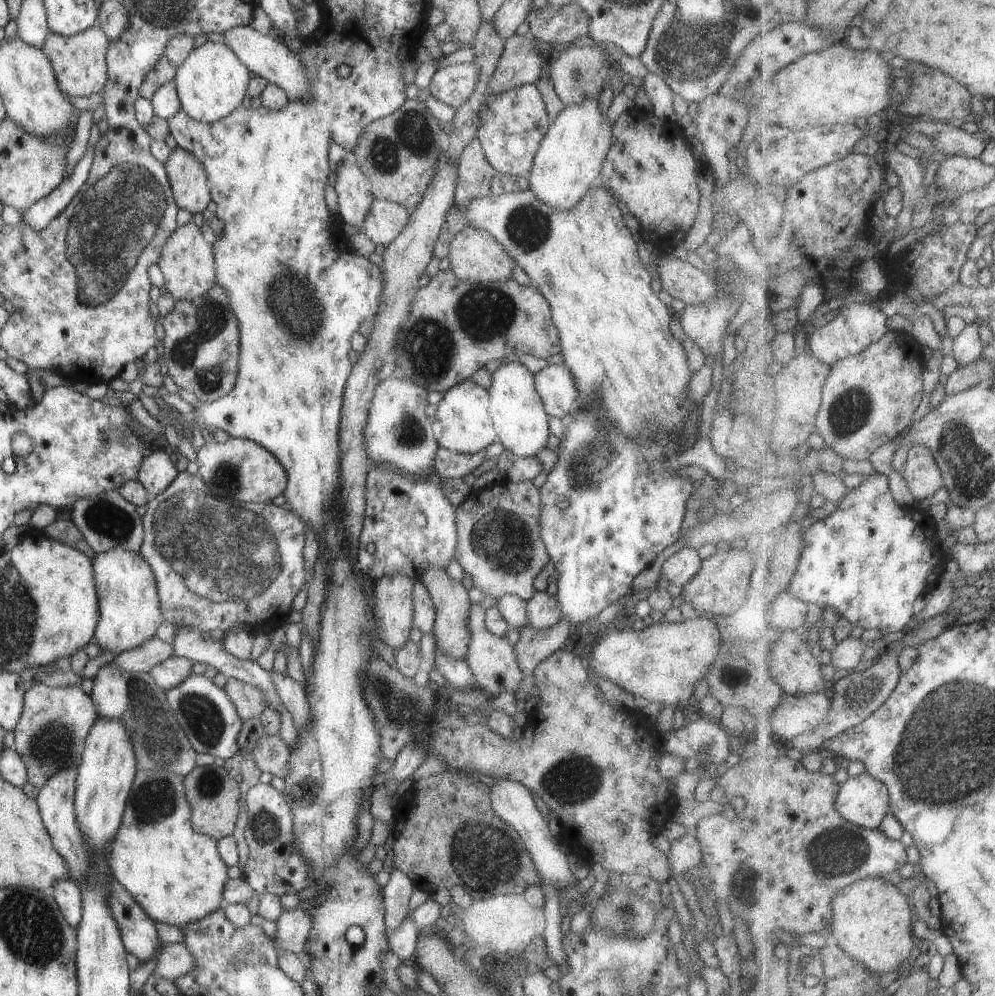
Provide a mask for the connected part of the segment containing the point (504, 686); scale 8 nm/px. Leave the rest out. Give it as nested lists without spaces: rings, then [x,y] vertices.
[[[479,603],[470,604],[468,617],[466,618],[470,641],[464,659],[473,675],[475,686],[479,689],[483,688],[485,694],[492,698],[502,692],[507,692],[507,690],[516,691],[524,676],[517,664],[514,648],[507,639],[504,636],[495,636],[485,628],[485,615],[486,610]]]

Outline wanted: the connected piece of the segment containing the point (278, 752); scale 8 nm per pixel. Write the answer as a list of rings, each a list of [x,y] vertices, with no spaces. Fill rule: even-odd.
[[[261,735],[250,752],[255,766],[271,776],[285,776],[284,763],[289,756],[287,744],[278,735]]]

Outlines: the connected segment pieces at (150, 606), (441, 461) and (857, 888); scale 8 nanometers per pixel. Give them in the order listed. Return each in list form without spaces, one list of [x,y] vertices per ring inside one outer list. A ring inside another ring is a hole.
[[[114,546],[92,556],[92,579],[98,602],[98,621],[92,639],[102,650],[128,651],[149,640],[163,621],[156,582],[147,561],[138,553]]]
[[[437,447],[432,464],[433,472],[441,478],[461,478],[475,470],[485,459],[484,450],[474,453],[454,453],[448,448]]]
[[[867,877],[838,890],[838,893],[833,895],[833,926],[830,931],[832,942],[838,944],[854,961],[863,963],[879,976],[892,970],[900,970],[900,976],[904,976],[912,968],[908,967],[904,960],[911,956],[916,946],[913,937],[914,912],[911,912],[909,901],[907,893],[902,893],[898,885],[891,884],[882,877]]]

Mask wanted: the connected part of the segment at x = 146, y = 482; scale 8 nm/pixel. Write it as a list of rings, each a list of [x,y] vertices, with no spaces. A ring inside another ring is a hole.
[[[160,449],[142,458],[136,479],[148,492],[148,496],[152,497],[165,490],[177,473],[175,465],[169,460],[169,455]]]

